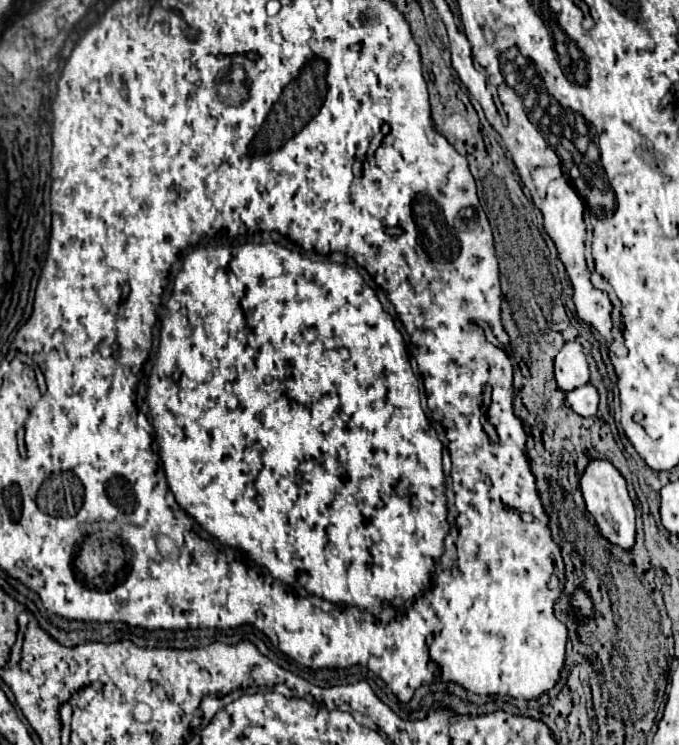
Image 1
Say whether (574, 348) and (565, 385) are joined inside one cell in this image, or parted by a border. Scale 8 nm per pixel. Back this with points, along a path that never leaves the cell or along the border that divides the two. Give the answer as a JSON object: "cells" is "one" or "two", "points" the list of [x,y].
{"cells":"one","points":[[569,367]]}

